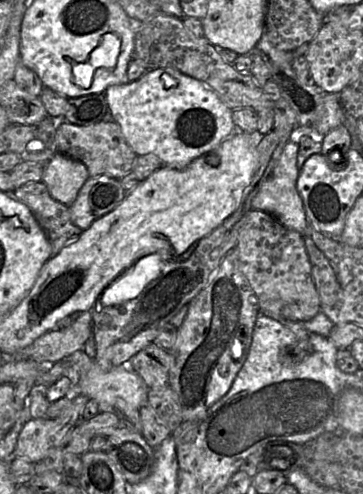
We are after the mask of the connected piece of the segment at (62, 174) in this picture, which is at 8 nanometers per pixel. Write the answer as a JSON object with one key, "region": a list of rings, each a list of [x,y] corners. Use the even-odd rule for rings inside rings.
{"region":[[[57,152],[44,164],[41,181],[54,200],[69,207],[89,177],[82,162]]]}

